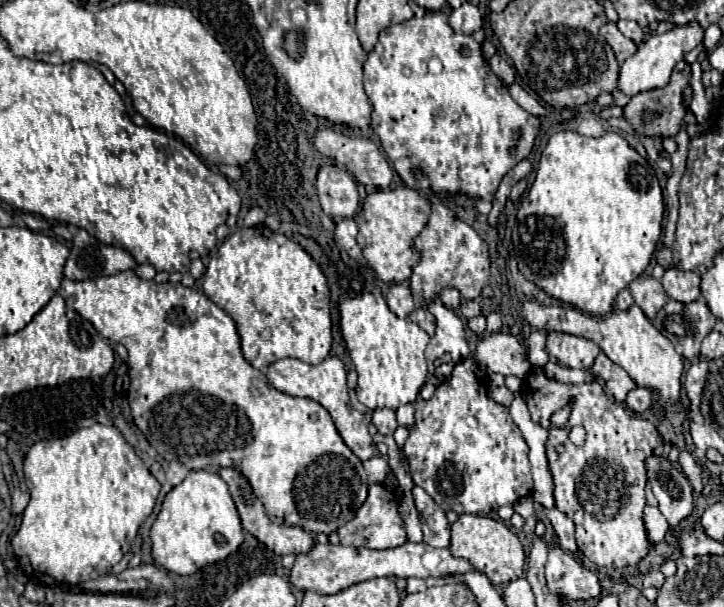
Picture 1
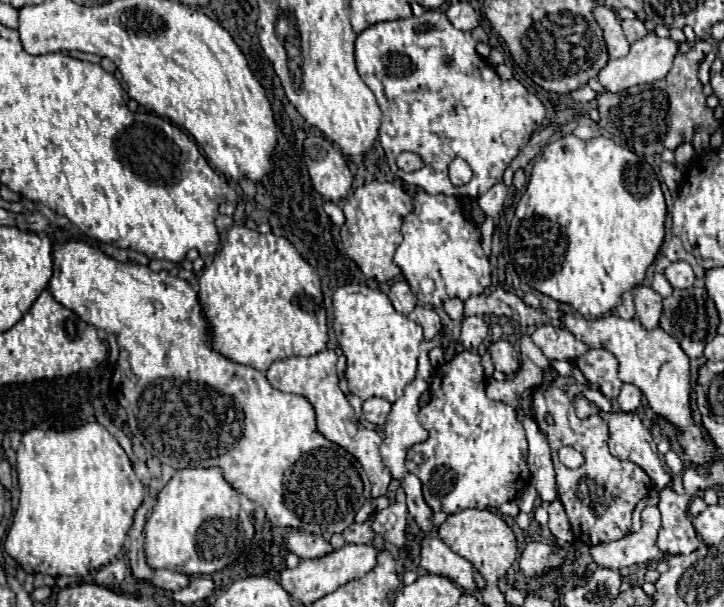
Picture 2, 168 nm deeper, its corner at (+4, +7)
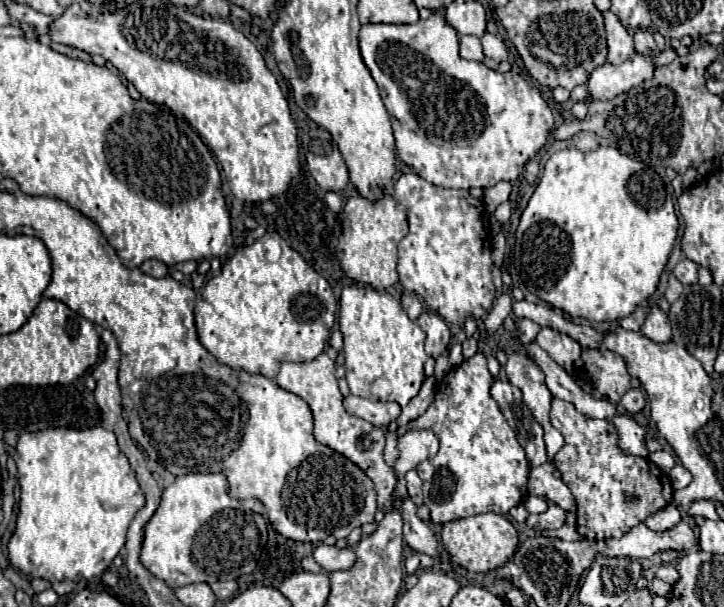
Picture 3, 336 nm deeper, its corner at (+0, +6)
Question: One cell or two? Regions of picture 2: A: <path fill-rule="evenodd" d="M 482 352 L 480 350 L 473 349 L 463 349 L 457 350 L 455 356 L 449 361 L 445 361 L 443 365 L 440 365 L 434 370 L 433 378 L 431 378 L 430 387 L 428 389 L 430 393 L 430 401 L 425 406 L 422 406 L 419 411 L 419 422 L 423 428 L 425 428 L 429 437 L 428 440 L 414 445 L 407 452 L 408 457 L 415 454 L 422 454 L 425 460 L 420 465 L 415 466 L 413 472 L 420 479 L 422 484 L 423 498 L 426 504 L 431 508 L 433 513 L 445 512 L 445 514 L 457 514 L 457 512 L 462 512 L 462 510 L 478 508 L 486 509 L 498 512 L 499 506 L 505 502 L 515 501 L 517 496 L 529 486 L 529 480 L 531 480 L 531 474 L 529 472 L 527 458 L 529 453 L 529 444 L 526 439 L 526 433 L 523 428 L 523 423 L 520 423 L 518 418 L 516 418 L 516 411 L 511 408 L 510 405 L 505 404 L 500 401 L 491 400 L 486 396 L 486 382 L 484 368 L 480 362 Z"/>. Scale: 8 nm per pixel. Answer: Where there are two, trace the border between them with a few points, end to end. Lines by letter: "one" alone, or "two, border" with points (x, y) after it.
A: one

